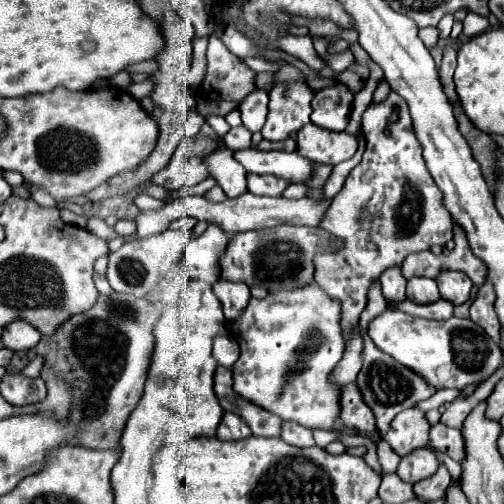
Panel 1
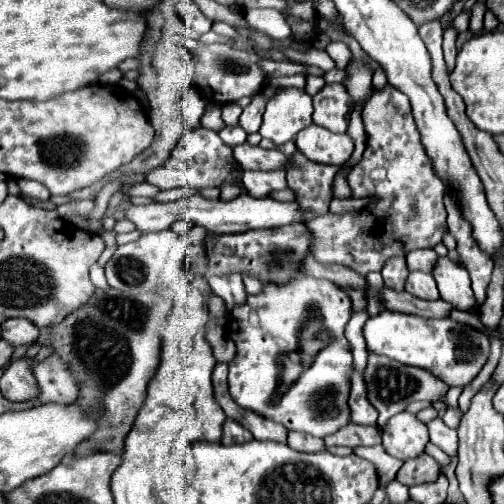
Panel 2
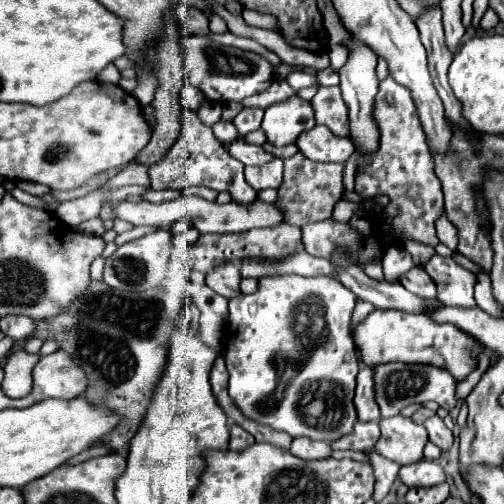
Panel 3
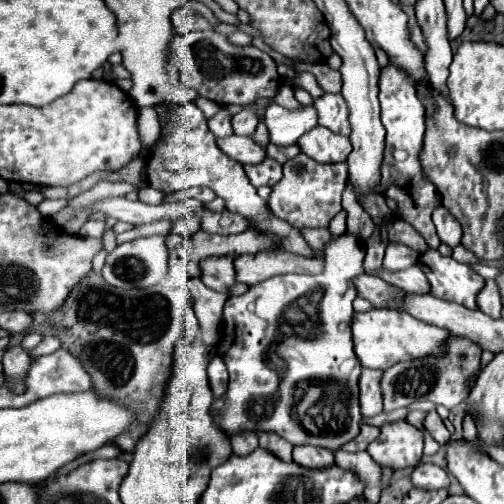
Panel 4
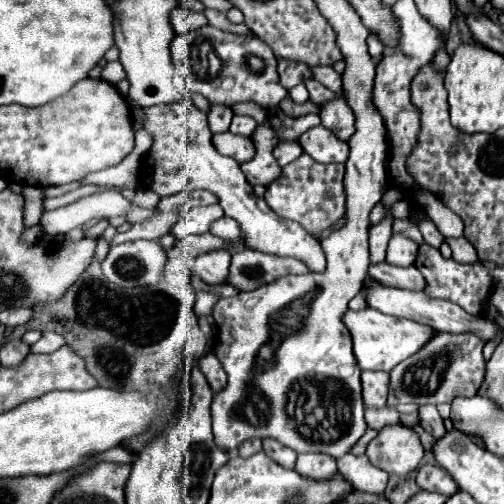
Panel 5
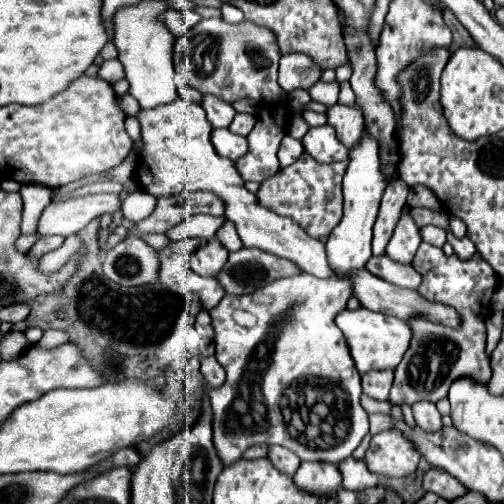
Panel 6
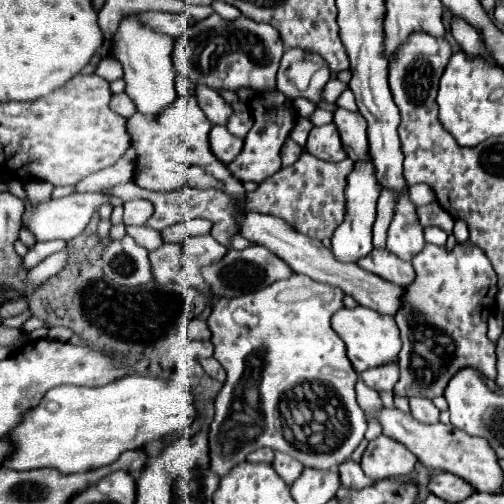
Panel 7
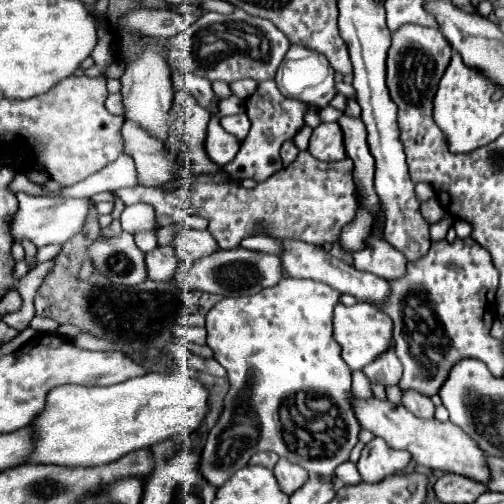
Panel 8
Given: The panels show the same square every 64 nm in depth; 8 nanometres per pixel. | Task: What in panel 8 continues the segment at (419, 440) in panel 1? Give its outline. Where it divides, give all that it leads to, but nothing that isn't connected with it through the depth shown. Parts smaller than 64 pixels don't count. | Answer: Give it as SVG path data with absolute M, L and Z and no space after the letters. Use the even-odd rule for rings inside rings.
M382 438L370 440L356 464L364 482L380 482L392 474L402 474L410 462L410 454L392 450Z

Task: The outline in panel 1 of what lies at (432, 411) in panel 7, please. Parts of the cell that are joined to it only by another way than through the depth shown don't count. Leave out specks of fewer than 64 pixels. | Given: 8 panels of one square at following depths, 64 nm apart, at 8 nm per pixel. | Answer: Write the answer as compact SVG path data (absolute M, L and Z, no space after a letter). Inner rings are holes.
M436 422L430 426L430 444L438 448L440 452L448 454L452 460L460 462L464 458L464 438L460 430L448 428L442 422Z

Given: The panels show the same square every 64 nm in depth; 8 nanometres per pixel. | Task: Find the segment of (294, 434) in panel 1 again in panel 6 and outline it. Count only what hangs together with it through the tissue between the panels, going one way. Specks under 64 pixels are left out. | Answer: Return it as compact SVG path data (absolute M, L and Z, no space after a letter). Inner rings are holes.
M302 462L294 474L294 484L304 494L330 498L342 486L342 476L336 466L322 462Z

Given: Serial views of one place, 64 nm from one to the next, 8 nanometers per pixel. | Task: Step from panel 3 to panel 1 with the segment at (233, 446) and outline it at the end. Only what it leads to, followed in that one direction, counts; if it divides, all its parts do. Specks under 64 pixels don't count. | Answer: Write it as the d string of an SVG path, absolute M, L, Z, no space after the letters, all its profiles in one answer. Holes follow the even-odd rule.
M226 412L220 426L218 426L218 438L220 440L244 440L248 438L252 432L248 428L248 424L244 424L244 420L240 420L240 416L232 414L232 412Z

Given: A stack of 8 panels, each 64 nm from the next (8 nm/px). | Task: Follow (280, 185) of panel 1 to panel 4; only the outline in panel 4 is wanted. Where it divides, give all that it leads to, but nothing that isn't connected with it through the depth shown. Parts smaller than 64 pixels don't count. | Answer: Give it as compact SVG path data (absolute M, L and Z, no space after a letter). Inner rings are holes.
M268 156L260 164L246 164L244 172L250 178L250 184L256 188L274 186L282 178L282 166Z

